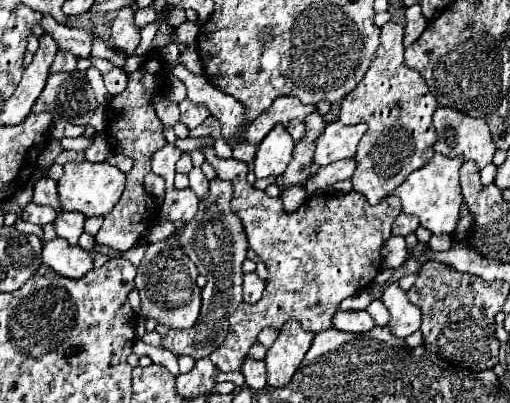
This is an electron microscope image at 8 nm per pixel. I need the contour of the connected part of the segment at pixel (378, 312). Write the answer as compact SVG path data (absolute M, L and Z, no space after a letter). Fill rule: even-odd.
M376 299L376 301L372 301L370 305L368 305L368 309L366 309L368 313L370 313L370 317L374 319L374 323L376 325L386 325L386 321L388 321L388 311L384 309L384 303L380 301L380 299Z

